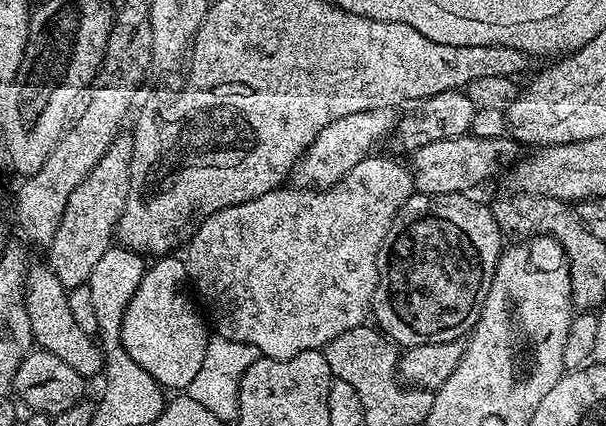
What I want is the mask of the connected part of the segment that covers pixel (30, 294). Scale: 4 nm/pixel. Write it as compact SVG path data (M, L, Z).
M46 266L28 267L23 301L25 310L29 314L31 338L42 351L57 354L57 358L61 358L61 362L66 362L68 366L73 366L73 370L77 370L77 374L81 374L84 378L91 378L99 371L101 371L100 373L104 371L103 352L91 341L92 333L81 330L81 326L77 326L73 313L69 311L67 293L68 289L63 288L61 282L57 282L57 278L50 268Z

